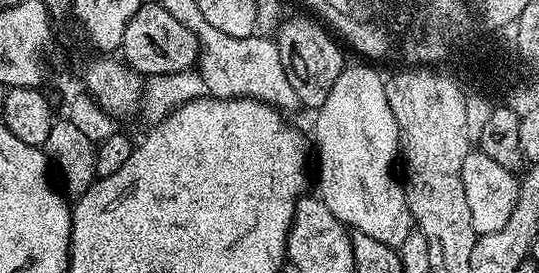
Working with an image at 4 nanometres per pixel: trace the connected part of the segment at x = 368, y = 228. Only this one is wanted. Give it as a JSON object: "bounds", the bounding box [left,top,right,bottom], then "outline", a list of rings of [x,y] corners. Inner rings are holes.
{"bounds":[314,65,412,248],"outline":[[[347,65],[340,72],[336,84],[328,92],[328,100],[316,111],[314,122],[314,134],[318,137],[318,190],[321,200],[328,204],[328,208],[339,220],[344,223],[351,231],[359,230],[368,235],[372,240],[380,240],[380,244],[399,248],[404,244],[405,237],[412,231],[412,219],[410,209],[406,203],[406,192],[399,175],[396,173],[396,163],[400,158],[400,147],[398,145],[398,129],[396,128],[396,116],[392,116],[392,108],[388,108],[388,96],[386,95],[386,83],[383,75],[378,75],[376,71],[369,70],[366,66]]]}

